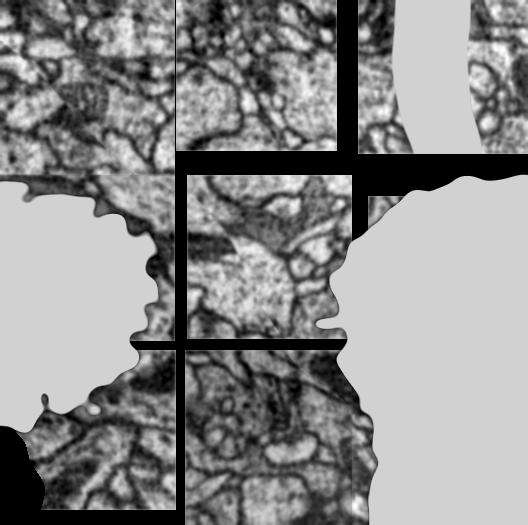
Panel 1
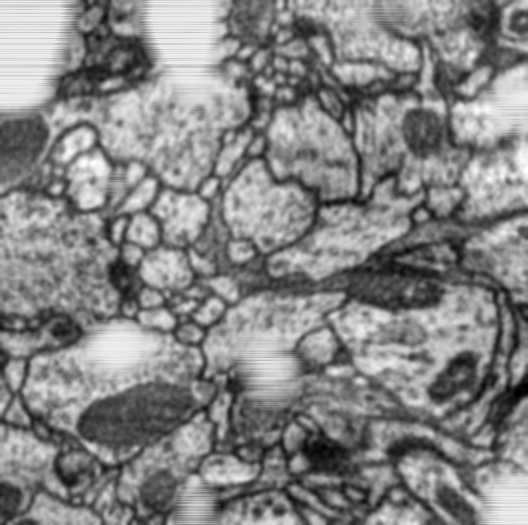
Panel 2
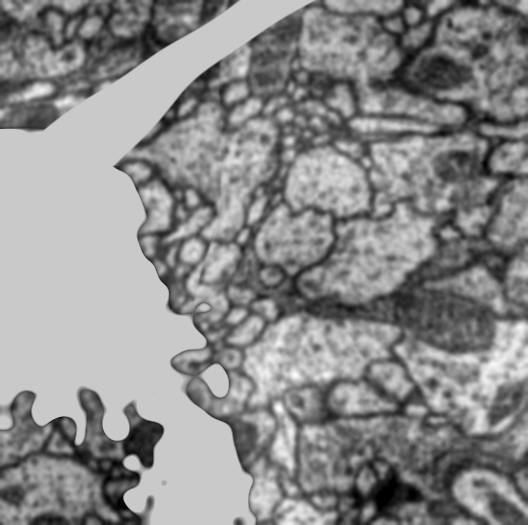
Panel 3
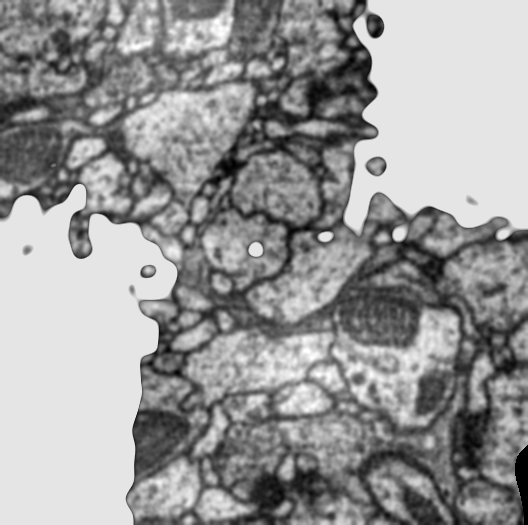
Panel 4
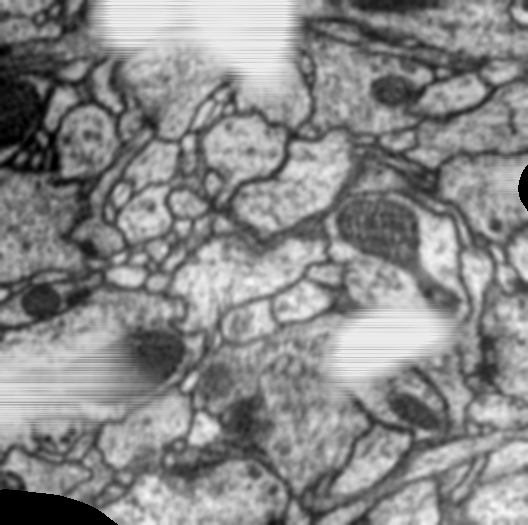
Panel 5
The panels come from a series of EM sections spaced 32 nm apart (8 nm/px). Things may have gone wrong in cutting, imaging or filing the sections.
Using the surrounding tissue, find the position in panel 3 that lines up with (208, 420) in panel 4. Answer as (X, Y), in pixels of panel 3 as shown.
(275, 423)

